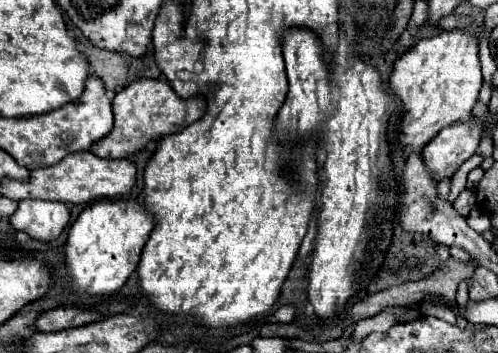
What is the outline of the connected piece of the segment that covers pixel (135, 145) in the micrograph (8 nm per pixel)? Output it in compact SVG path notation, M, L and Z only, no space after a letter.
M136 79L114 97L112 109L114 109L114 129L102 141L98 141L98 145L94 145L92 153L106 159L122 159L144 149L146 143L178 133L186 125L198 121L206 111L206 99L200 95L182 99L180 95L174 93L170 83L160 79Z

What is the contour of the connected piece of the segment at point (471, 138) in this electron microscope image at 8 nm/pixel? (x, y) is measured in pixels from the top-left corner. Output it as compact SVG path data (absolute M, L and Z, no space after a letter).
M476 117L444 127L422 151L424 163L436 181L452 177L456 169L476 153L482 137L482 123Z

